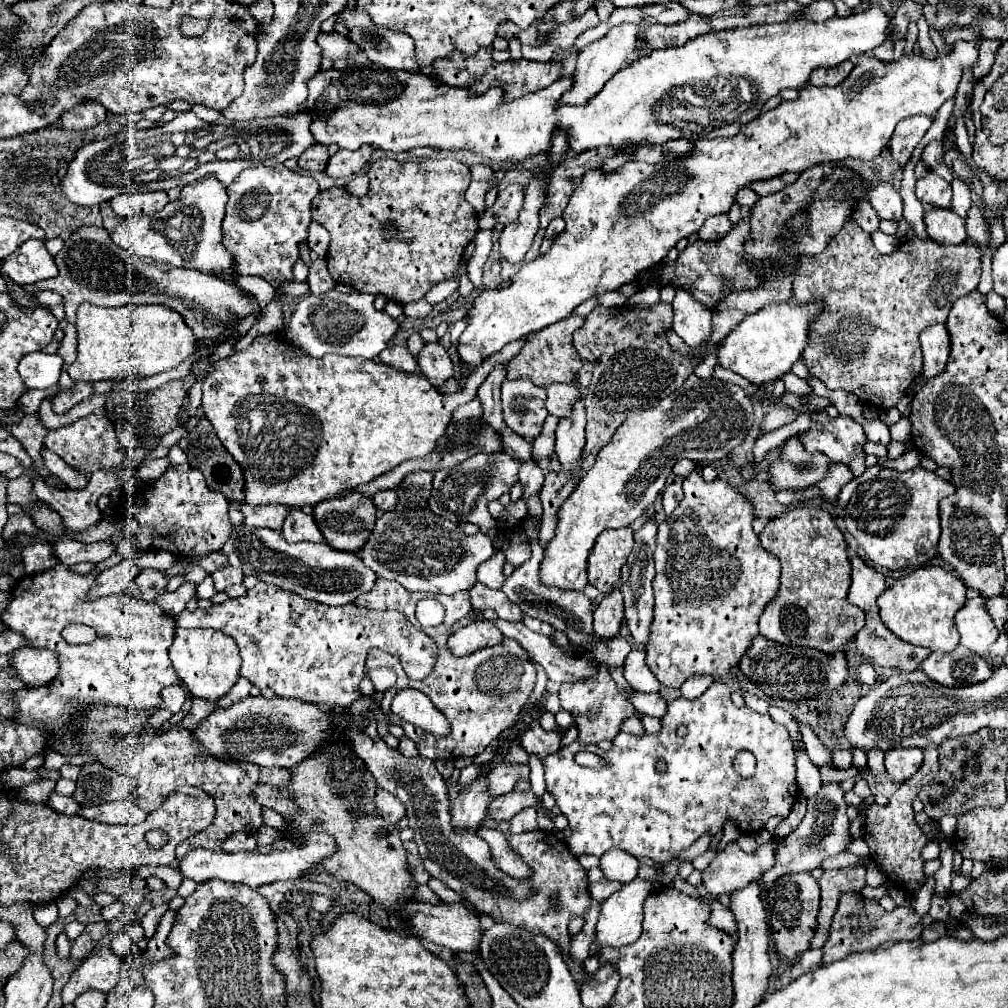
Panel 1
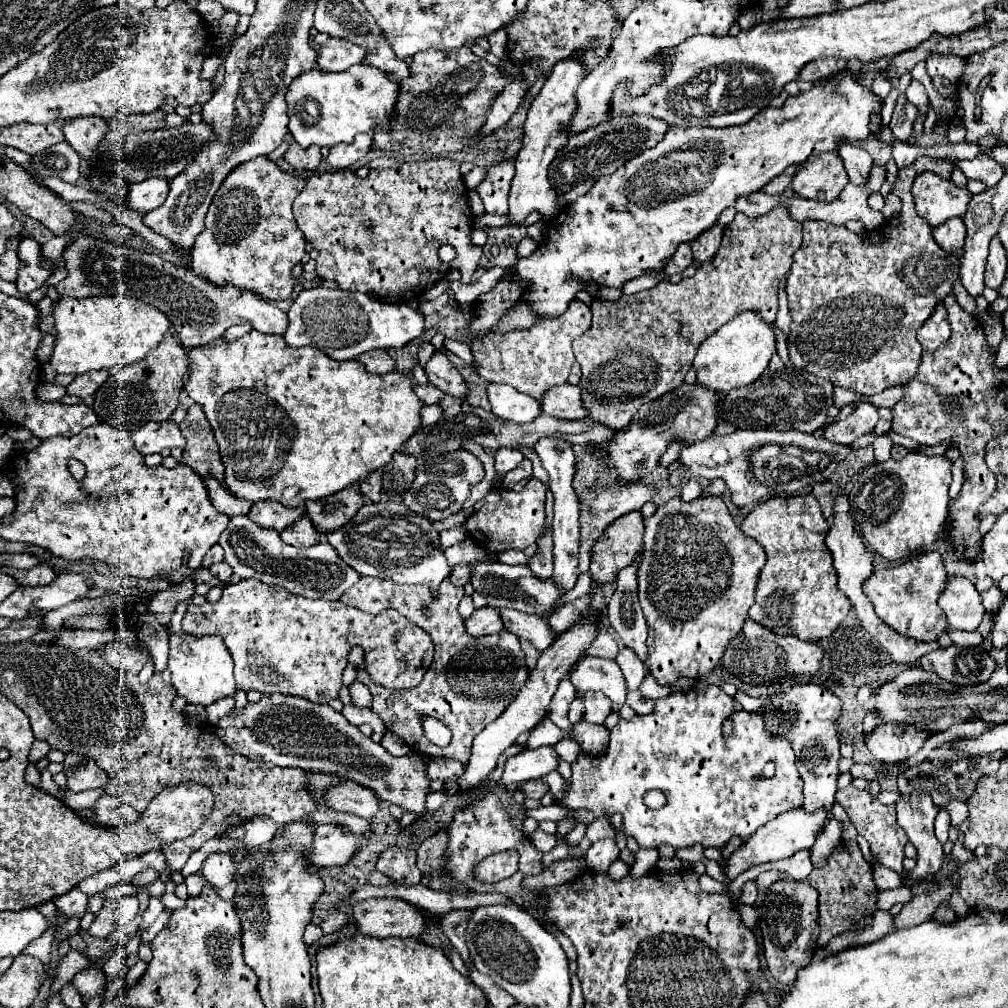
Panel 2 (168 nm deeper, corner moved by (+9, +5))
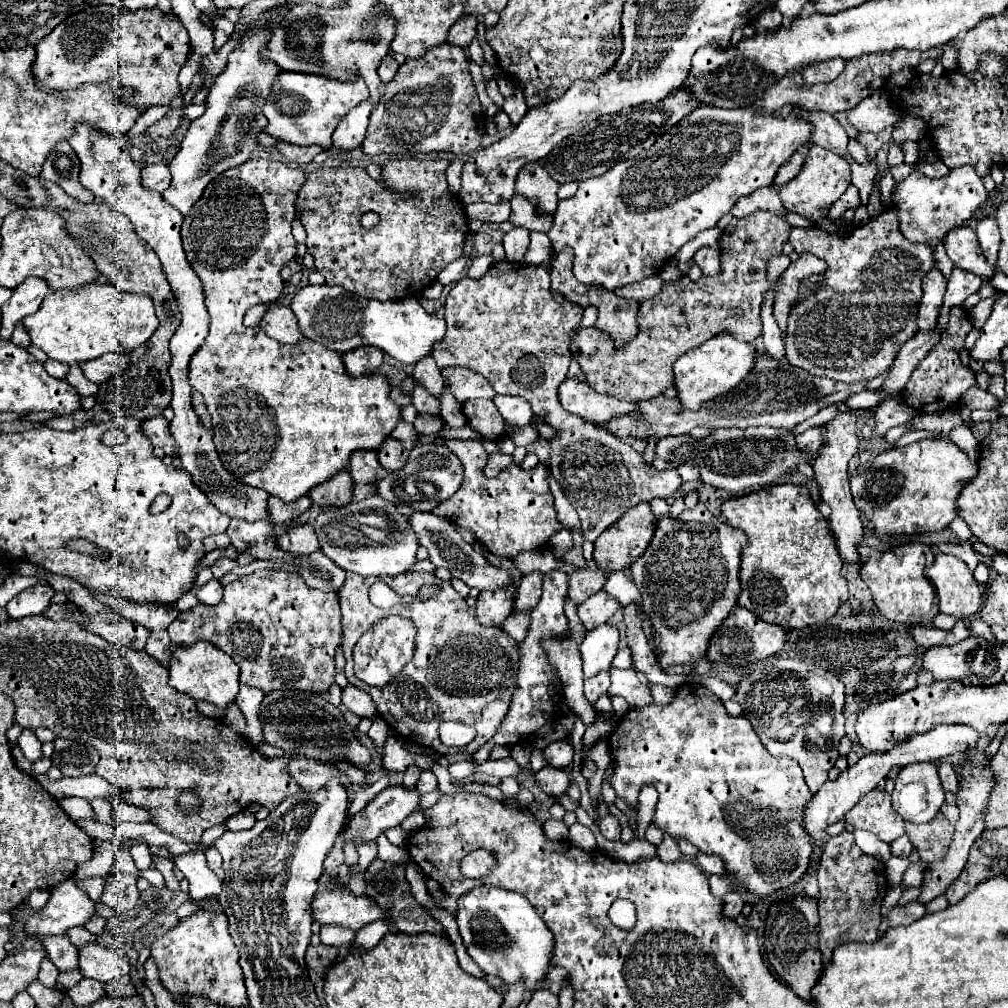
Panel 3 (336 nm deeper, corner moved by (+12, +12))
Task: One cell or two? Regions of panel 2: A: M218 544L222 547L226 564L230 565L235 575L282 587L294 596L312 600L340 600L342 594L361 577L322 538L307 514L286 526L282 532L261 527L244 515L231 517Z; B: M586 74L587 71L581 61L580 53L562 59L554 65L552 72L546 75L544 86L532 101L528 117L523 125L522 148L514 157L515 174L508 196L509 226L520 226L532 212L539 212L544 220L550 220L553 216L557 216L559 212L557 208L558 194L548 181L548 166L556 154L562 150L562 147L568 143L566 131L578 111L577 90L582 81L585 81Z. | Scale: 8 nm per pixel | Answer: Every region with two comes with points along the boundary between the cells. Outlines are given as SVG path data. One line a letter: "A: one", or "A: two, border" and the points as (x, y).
A: two, border (280, 532), (279, 535), (283, 540), (295, 546), (310, 546), (322, 538)
B: one

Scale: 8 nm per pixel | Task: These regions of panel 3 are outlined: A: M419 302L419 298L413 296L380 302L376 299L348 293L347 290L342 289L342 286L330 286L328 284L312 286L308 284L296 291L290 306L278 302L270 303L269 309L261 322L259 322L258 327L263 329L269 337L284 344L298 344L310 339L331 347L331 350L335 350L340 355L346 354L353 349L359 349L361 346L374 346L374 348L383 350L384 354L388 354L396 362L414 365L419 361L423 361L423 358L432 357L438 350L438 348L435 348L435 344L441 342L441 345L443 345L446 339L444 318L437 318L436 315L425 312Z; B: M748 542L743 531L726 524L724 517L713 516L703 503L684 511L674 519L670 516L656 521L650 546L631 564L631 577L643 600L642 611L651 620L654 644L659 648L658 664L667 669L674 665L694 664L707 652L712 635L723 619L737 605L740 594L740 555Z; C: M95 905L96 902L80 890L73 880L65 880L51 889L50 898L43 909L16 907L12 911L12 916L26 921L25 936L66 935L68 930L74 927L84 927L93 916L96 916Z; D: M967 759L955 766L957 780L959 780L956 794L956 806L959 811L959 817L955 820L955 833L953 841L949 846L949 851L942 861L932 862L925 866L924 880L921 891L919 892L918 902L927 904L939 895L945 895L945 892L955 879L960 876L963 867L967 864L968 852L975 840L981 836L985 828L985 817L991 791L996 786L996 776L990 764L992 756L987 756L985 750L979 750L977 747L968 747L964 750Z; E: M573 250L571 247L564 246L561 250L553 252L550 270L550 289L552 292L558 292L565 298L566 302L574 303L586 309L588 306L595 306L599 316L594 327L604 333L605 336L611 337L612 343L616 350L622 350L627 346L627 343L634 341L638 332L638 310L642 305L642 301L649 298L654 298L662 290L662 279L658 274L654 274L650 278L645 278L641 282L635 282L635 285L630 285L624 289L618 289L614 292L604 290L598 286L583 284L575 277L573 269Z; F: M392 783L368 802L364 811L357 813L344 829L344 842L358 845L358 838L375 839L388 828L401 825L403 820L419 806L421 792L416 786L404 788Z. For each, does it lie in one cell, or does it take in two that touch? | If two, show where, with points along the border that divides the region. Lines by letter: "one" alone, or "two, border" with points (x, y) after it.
A: two, border (290, 306), (297, 320), (298, 327), (306, 338)
B: one
C: one
D: one
E: two, border (613, 292), (619, 296), (639, 299), (641, 301)
F: one

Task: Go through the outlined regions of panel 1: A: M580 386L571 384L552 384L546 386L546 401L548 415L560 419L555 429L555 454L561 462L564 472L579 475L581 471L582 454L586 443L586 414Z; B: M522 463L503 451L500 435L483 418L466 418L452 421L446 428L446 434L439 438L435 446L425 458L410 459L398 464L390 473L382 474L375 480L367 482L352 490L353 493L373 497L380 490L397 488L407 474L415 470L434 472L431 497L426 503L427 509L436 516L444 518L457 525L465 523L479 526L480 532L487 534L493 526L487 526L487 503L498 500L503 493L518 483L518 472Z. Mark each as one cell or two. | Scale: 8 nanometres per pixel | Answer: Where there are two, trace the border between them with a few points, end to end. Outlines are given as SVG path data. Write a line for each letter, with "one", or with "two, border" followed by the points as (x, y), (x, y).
A: two, border (581, 399), (573, 405), (569, 417), (560, 419)
B: two, border (502, 451), (492, 453), (477, 452), (454, 466), (441, 468), (434, 472)

